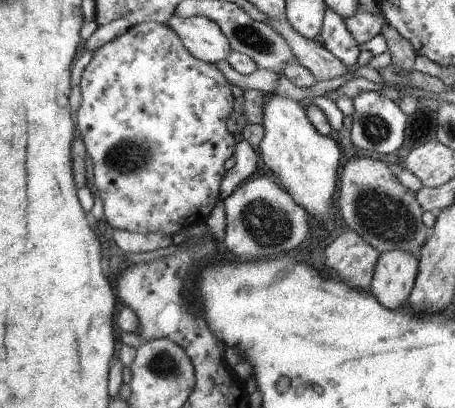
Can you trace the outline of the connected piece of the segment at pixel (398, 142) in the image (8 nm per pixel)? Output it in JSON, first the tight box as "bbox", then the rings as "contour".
{"bbox":[351,91,407,154],"contour":[[[368,91],[352,98],[354,112],[352,112],[351,138],[364,150],[374,150],[380,154],[396,153],[404,142],[404,130],[406,130],[407,116],[400,110],[399,102],[392,101],[378,91]]]}

